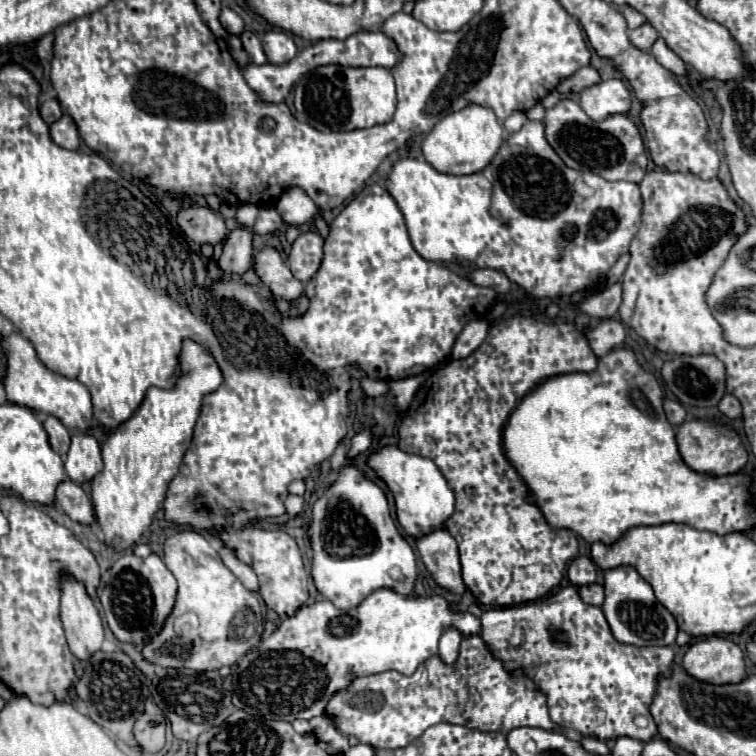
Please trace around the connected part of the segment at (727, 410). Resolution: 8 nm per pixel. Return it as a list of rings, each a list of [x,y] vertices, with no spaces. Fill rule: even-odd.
[[[725,394],[725,396],[721,398],[719,410],[721,410],[727,418],[731,418],[731,420],[735,420],[735,418],[741,416],[741,404],[739,404],[739,400],[737,400],[733,394]]]

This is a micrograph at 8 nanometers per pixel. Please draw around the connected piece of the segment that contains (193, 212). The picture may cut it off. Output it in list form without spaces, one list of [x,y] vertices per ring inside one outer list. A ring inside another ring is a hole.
[[[207,208],[181,210],[177,214],[177,224],[185,236],[197,244],[219,244],[225,238],[225,220],[221,214],[215,214]]]

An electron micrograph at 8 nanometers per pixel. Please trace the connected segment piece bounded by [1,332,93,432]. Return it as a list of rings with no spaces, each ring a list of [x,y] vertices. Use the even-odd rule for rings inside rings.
[[[13,332],[9,338],[1,338],[1,348],[9,358],[7,376],[3,380],[9,402],[27,406],[33,412],[57,416],[69,430],[87,432],[91,428],[91,424],[93,424],[91,394],[79,380],[65,378],[65,376],[55,374],[49,368],[45,368],[43,362],[37,358],[33,344],[27,338],[23,338],[19,332]]]

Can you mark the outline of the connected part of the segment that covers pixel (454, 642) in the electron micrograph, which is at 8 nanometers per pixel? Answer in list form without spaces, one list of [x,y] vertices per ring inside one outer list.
[[[449,628],[439,642],[439,656],[445,664],[453,664],[459,654],[459,644],[461,644],[461,634],[455,628]]]

